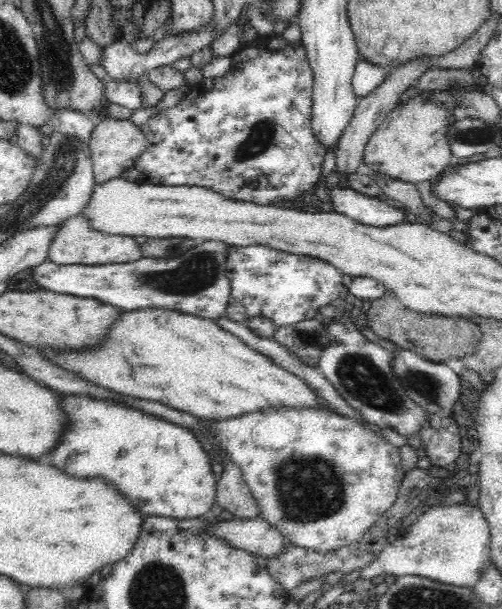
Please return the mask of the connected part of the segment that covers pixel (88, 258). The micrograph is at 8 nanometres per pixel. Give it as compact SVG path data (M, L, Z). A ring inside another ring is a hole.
M82 213L66 219L60 225L49 248L49 259L56 265L117 265L133 263L143 257L135 238L127 235L109 235L92 229Z

